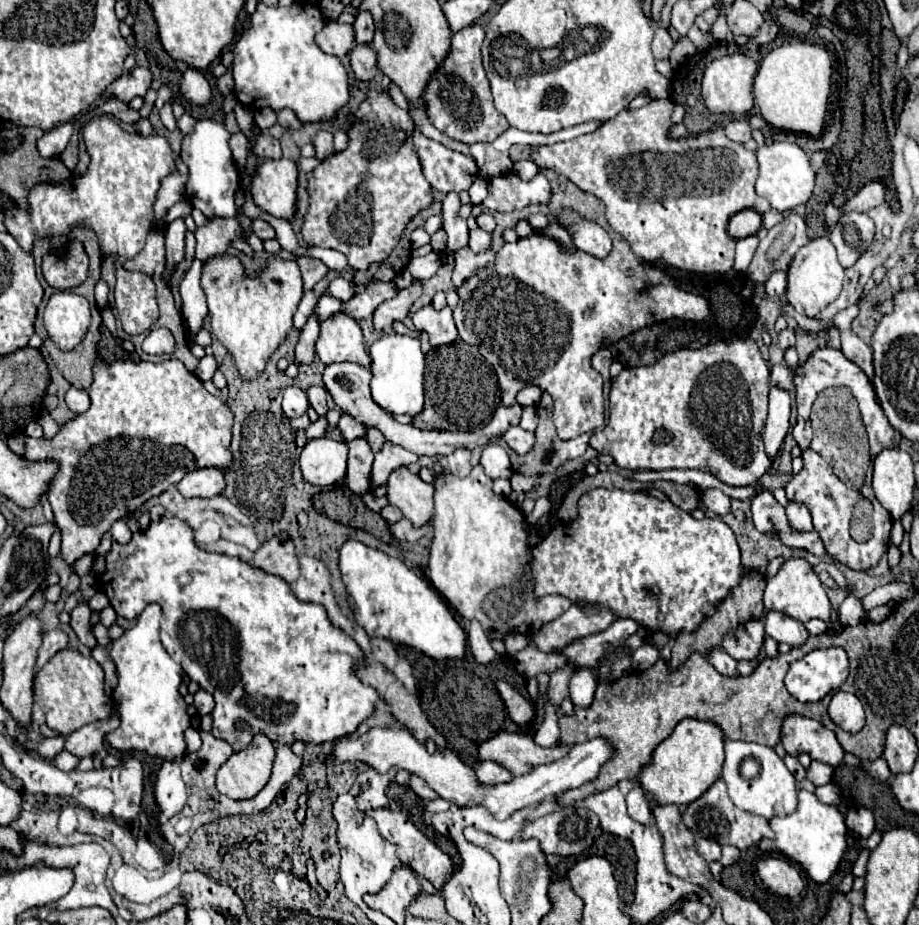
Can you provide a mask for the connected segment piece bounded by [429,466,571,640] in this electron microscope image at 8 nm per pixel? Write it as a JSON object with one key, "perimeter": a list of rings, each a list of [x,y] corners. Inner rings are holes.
{"perimeter":[[[475,466],[471,470],[471,474],[467,478],[457,478],[457,476],[451,476],[451,474],[445,474],[441,478],[437,478],[437,486],[435,486],[435,512],[433,512],[433,544],[431,544],[431,558],[429,558],[429,582],[431,586],[455,608],[455,612],[463,618],[463,620],[479,620],[481,626],[485,628],[487,636],[491,640],[505,640],[507,634],[511,632],[521,632],[521,634],[535,634],[543,624],[555,620],[557,616],[561,616],[561,612],[567,612],[571,602],[565,598],[565,596],[543,596],[541,600],[533,598],[533,582],[529,580],[529,570],[523,568],[525,562],[527,562],[527,554],[529,554],[529,544],[527,544],[527,522],[523,518],[523,512],[519,508],[515,508],[507,498],[503,496],[497,496],[493,490],[493,480],[483,472],[483,466]]]}

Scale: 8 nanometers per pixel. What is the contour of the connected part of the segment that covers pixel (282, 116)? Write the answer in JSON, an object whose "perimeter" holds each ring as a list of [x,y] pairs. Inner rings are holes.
{"perimeter":[[[285,108],[285,110],[279,110],[279,112],[277,112],[277,124],[285,126],[285,128],[301,128],[299,118],[297,118],[297,116],[295,116],[295,112],[293,112],[293,110],[289,110],[289,108]]]}

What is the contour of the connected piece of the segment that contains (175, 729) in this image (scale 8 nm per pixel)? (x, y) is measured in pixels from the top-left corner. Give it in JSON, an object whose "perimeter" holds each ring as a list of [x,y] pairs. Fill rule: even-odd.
{"perimeter":[[[149,604],[137,618],[137,624],[111,646],[111,658],[117,666],[119,684],[113,690],[113,702],[117,710],[119,702],[119,726],[109,732],[105,740],[121,752],[139,750],[149,756],[163,756],[165,760],[175,760],[185,754],[183,732],[189,728],[187,704],[179,694],[179,684],[183,680],[183,668],[175,662],[159,640],[159,604]]]}

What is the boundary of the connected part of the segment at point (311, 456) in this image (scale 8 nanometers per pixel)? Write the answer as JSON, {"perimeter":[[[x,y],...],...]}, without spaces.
{"perimeter":[[[331,438],[309,440],[301,452],[301,472],[309,484],[331,486],[345,478],[347,444]]]}

